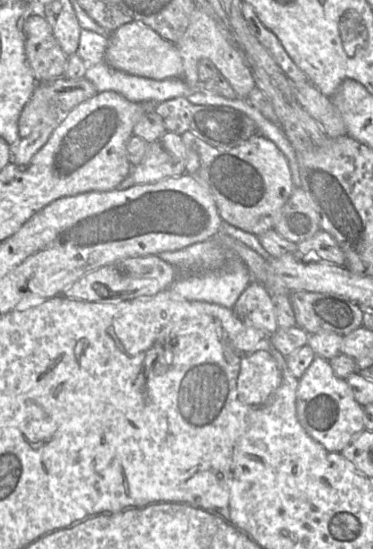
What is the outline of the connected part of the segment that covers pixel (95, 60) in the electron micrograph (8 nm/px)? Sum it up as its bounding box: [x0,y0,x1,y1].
[76,30,204,103]

